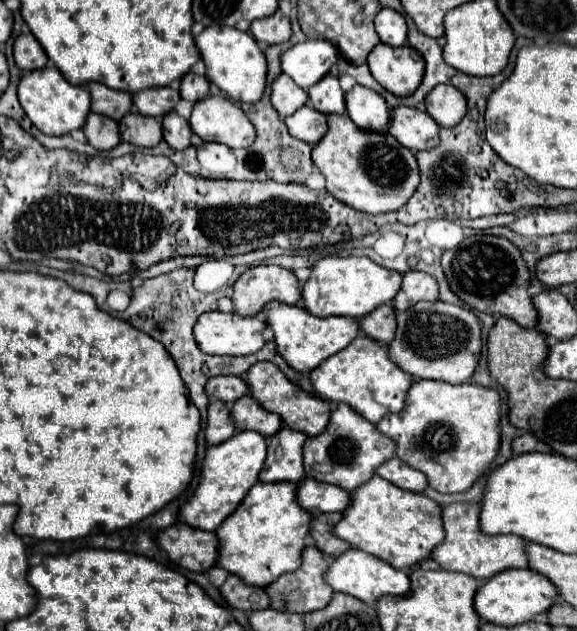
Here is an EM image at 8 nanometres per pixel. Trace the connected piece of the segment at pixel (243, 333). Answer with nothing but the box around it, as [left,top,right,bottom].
[193,311,265,355]

